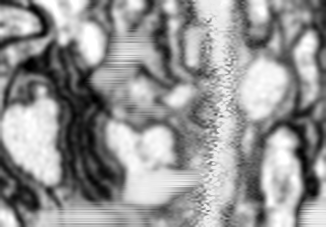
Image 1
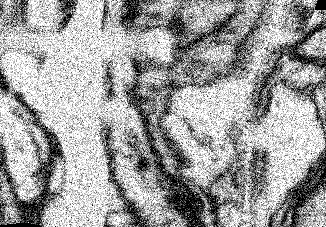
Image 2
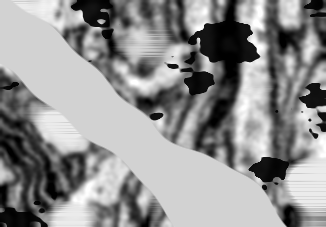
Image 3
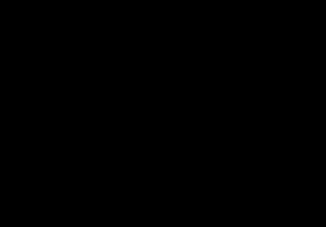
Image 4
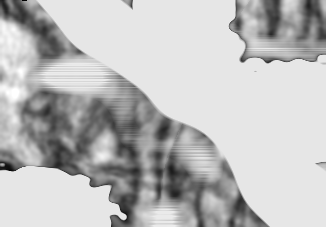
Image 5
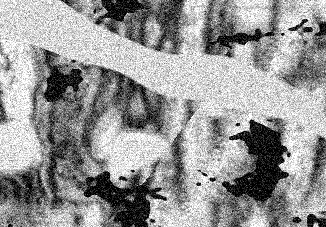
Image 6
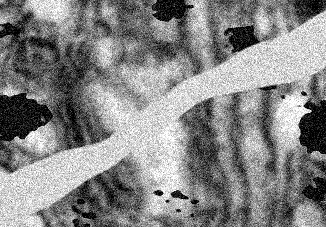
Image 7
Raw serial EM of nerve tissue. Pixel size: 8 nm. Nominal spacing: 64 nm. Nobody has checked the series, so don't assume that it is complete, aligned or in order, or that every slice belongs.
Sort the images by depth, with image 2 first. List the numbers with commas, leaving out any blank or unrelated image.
2, 1, 7, 3, 5, 6

